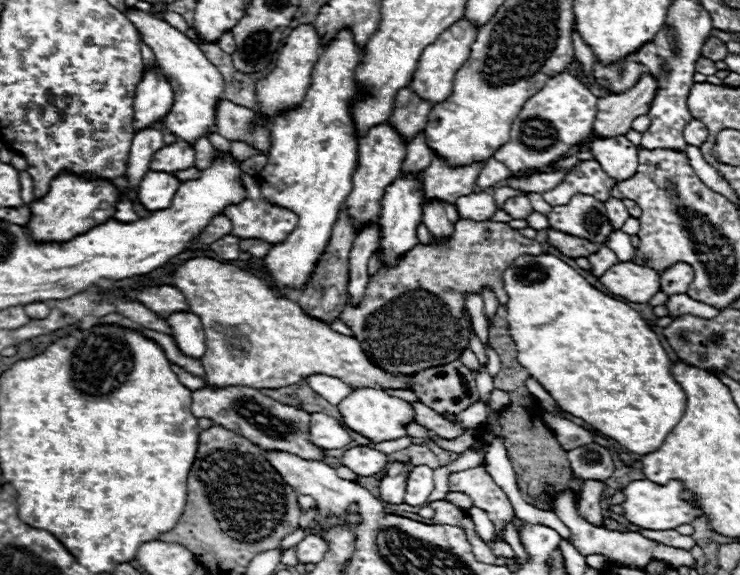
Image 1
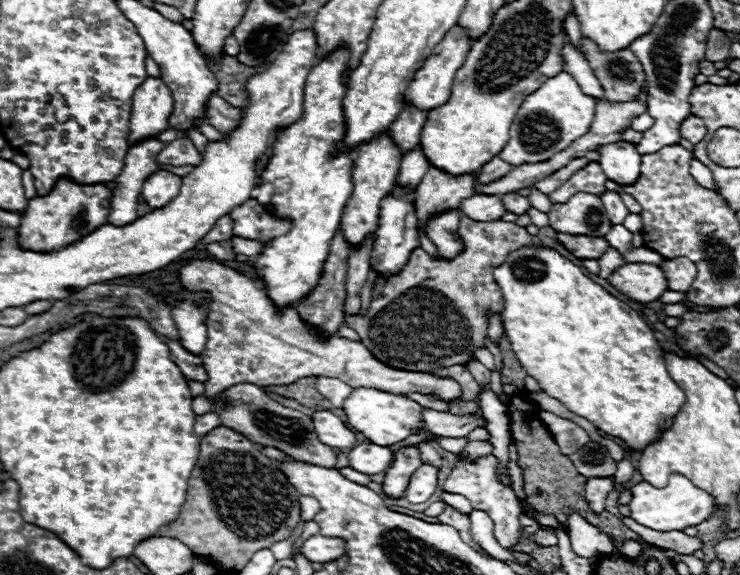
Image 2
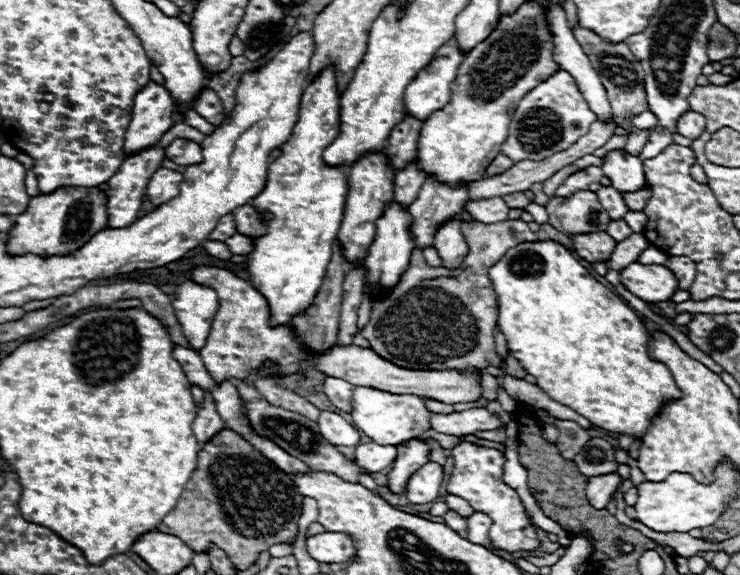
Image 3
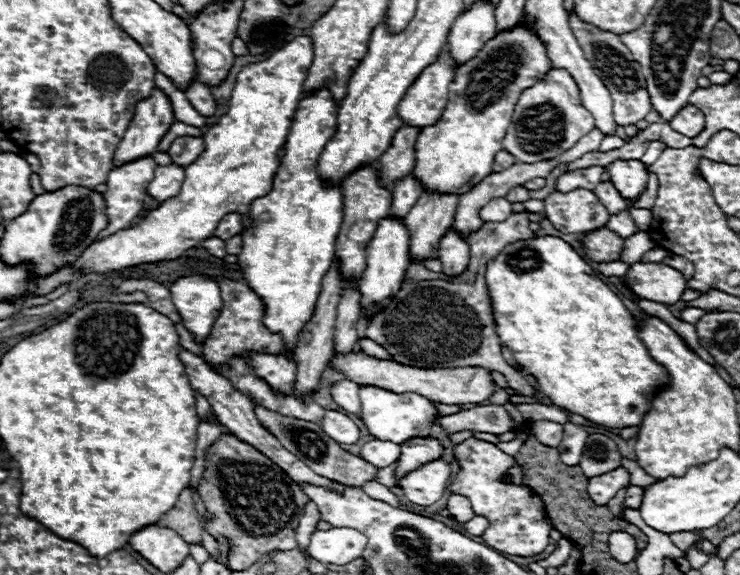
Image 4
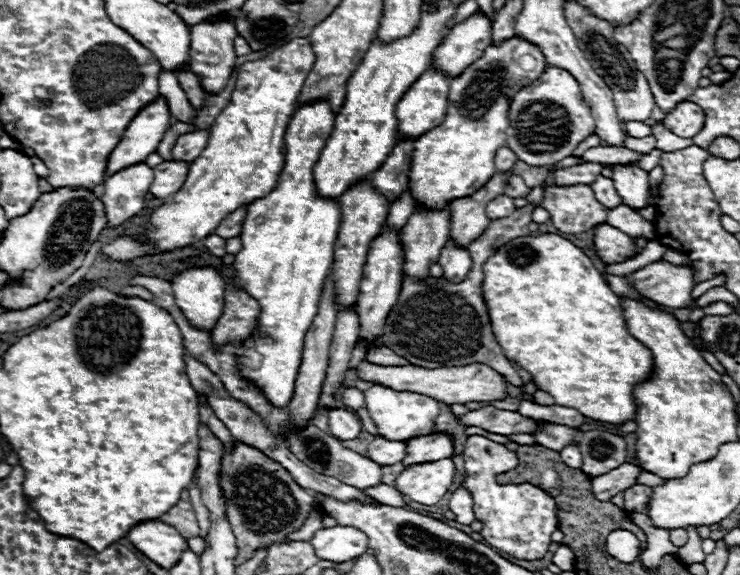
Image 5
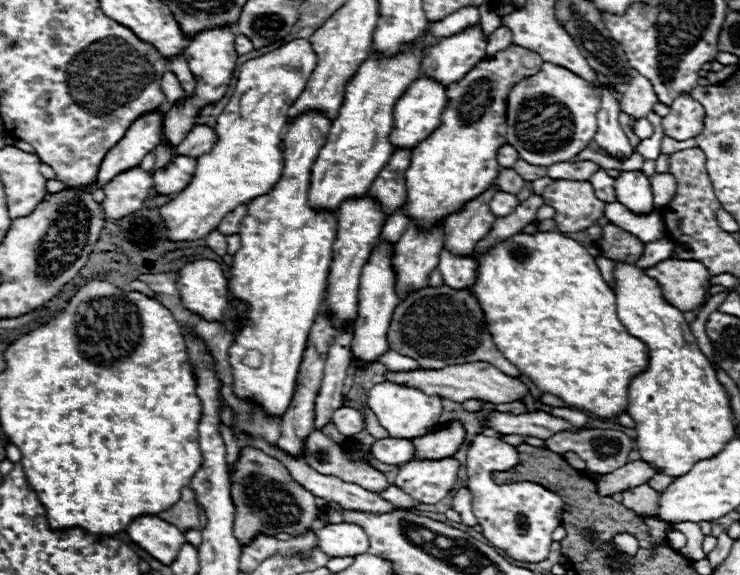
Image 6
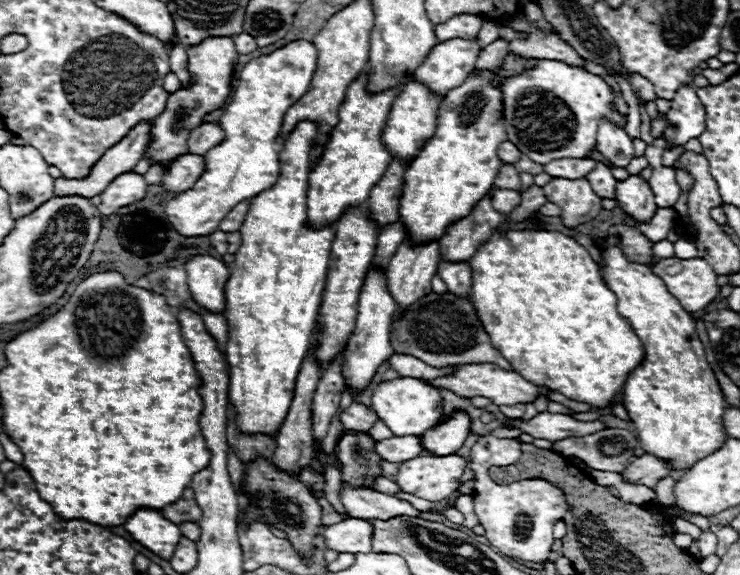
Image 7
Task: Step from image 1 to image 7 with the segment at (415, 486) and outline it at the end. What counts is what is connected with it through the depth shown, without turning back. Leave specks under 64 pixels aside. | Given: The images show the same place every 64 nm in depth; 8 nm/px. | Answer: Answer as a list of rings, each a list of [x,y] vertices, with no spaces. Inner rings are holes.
[[[420,454],[416,460],[400,464],[396,484],[402,492],[414,494],[428,502],[440,502],[460,486],[460,476],[466,468],[466,460],[452,456]]]

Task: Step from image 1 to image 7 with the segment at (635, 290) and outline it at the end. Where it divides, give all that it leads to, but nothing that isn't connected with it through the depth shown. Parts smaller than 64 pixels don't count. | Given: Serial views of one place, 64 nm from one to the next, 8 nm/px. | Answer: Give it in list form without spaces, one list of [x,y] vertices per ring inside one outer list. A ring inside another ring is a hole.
[[[666,258],[654,264],[652,272],[664,280],[668,292],[686,308],[686,312],[704,310],[720,290],[716,286],[716,272],[702,258]]]

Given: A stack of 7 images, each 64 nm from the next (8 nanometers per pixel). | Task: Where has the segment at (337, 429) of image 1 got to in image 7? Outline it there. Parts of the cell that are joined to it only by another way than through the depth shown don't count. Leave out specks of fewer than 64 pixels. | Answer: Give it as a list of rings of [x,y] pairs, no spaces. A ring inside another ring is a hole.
[[[352,404],[340,414],[340,422],[344,432],[368,432],[378,416],[372,412],[372,408],[366,408],[362,404]]]

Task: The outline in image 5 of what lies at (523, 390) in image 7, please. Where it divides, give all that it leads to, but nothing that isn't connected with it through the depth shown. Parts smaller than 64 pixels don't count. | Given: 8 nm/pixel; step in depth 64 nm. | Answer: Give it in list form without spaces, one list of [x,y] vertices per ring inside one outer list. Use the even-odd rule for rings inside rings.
[[[362,360],[356,366],[356,374],[374,384],[388,384],[396,390],[420,392],[432,396],[444,404],[466,404],[466,402],[492,402],[502,398],[506,392],[502,376],[486,364],[468,364],[468,366],[444,366],[444,368],[420,368],[420,366],[380,366],[368,360]]]

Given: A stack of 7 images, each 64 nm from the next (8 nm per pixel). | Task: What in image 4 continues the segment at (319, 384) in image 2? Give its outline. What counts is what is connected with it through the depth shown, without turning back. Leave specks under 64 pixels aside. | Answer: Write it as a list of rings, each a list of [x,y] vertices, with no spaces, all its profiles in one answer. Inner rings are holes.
[[[340,380],[340,382],[334,382],[330,386],[330,394],[332,394],[332,400],[344,408],[346,412],[350,414],[360,414],[360,398],[358,398],[358,388],[354,382],[350,380]]]

